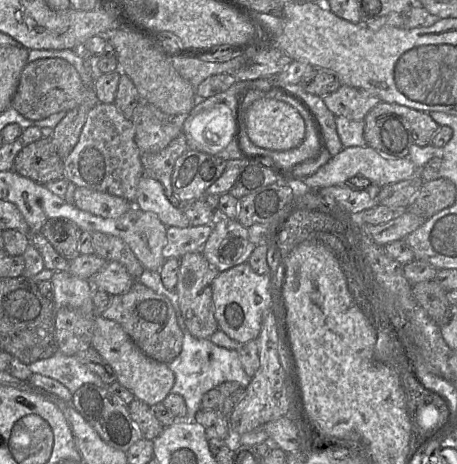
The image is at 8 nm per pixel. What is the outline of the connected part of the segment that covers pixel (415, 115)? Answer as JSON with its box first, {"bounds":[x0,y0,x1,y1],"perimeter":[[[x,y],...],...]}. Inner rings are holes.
{"bounds":[364,102,440,158],"perimeter":[[[380,102],[364,118],[364,138],[368,147],[379,153],[397,158],[407,157],[412,146],[427,146],[438,132],[440,125],[429,113],[395,103]]]}

